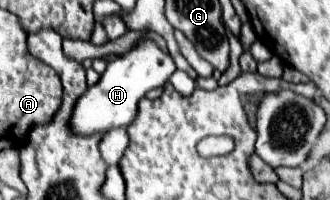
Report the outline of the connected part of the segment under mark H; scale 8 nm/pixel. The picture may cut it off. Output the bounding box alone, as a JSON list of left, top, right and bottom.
[70,38,176,134]

